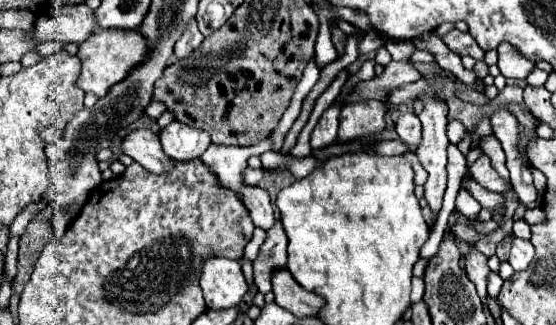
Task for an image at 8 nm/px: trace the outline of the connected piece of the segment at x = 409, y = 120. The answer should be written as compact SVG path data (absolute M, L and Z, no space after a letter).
M403 113L399 115L397 123L395 123L395 131L399 133L401 141L407 143L409 147L417 147L419 139L421 139L421 123L417 119L415 113Z

